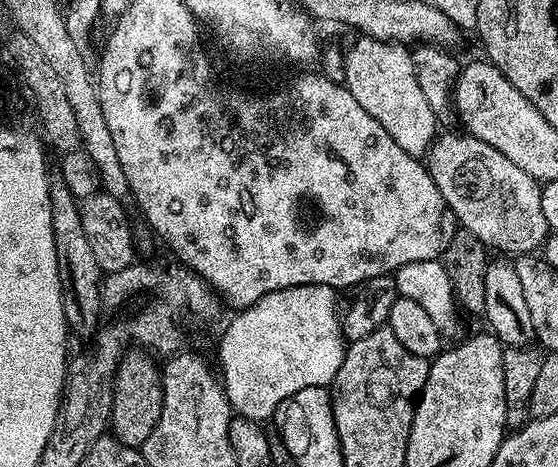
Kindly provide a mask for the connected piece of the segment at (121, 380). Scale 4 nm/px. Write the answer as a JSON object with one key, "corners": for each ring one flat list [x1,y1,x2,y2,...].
{"corners":[[131,349,119,362,111,388,111,421,109,431,126,447,142,448,144,441,153,433,161,417,163,404,163,380,161,367,150,359,143,349]]}

